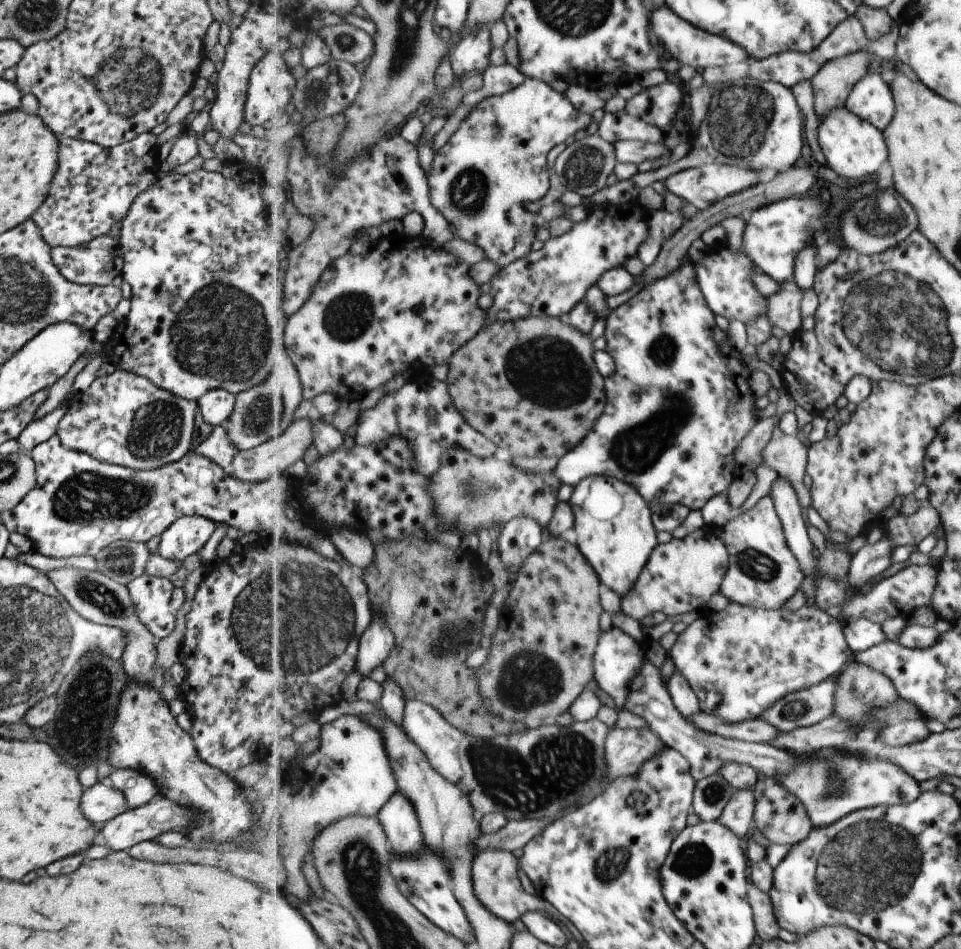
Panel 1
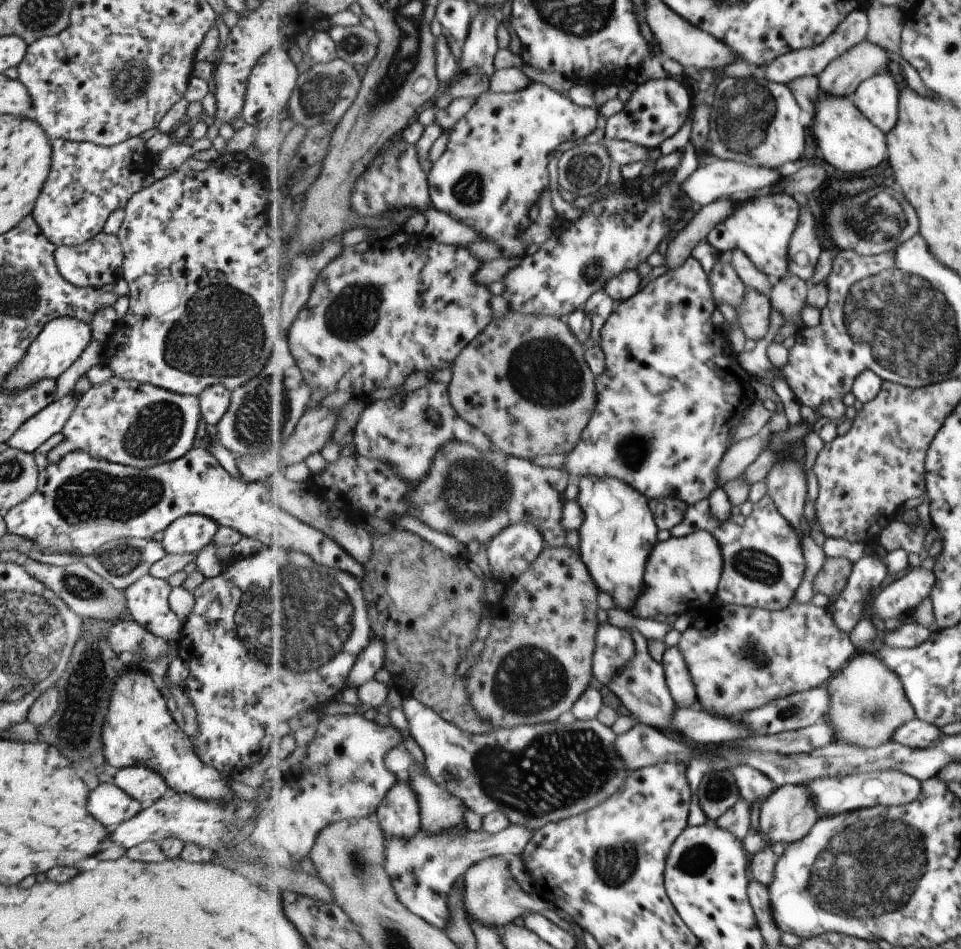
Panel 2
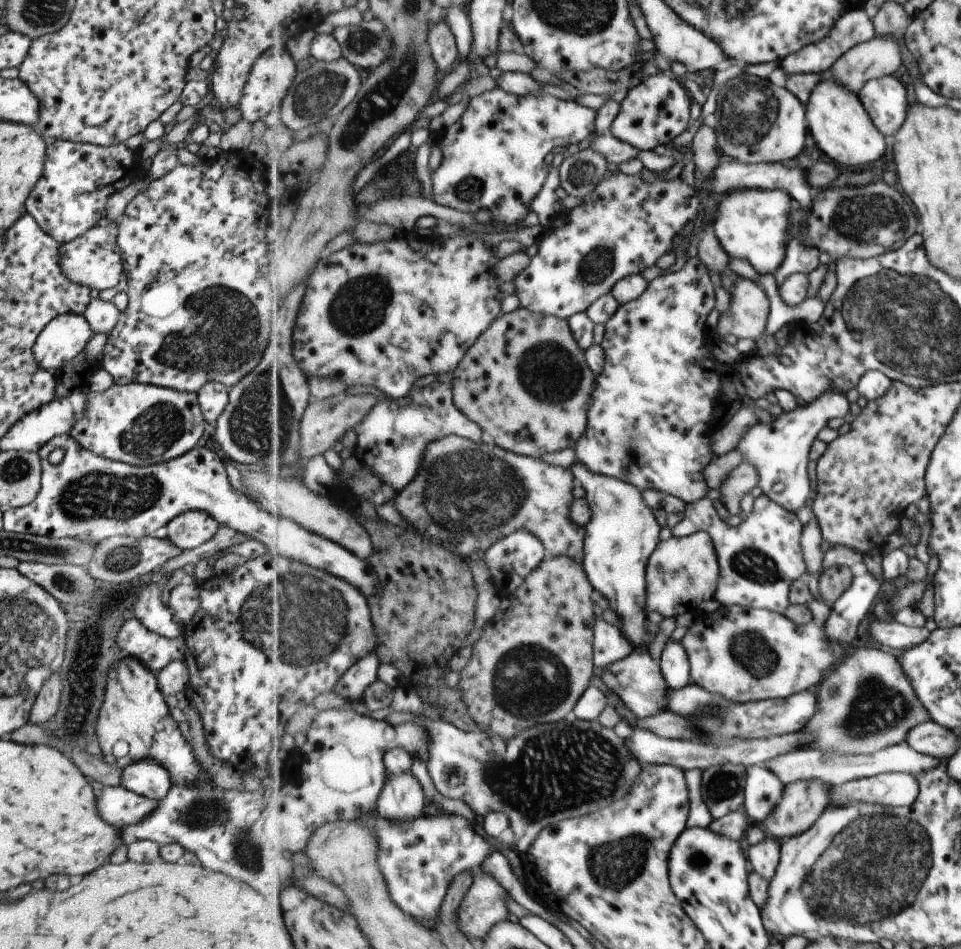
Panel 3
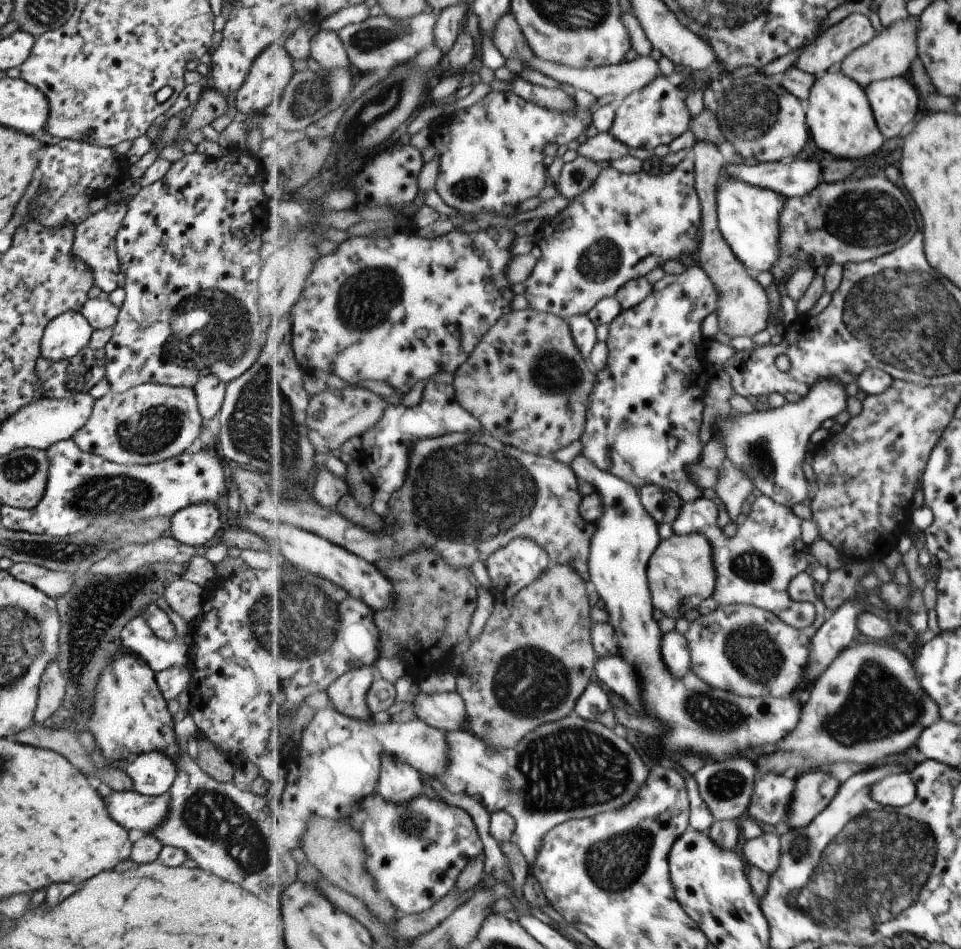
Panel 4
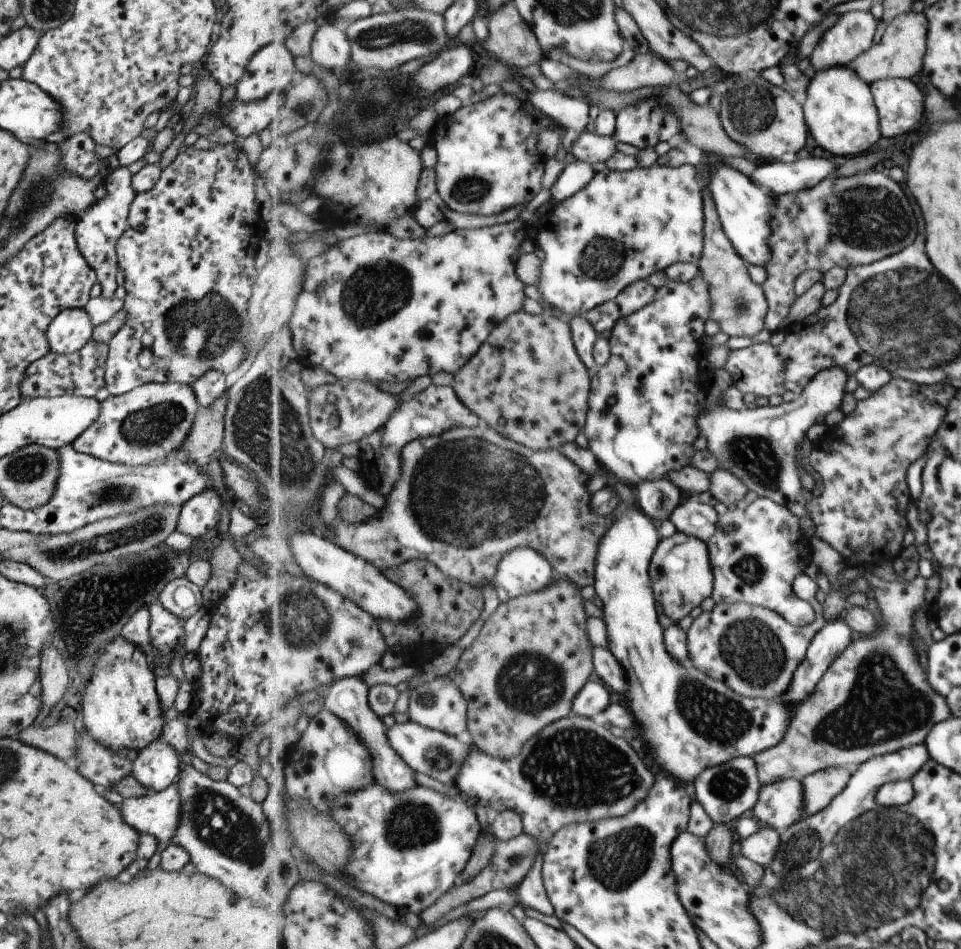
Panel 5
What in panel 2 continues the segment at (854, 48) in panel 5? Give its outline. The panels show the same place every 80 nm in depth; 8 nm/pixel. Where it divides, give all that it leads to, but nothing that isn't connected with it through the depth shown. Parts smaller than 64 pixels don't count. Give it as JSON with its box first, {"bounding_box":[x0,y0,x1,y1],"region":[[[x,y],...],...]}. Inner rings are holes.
{"bounding_box":[763,10,870,83],"region":[[[856,10],[850,12],[848,17],[839,24],[835,32],[826,38],[825,42],[817,46],[793,51],[776,58],[770,65],[763,66],[767,78],[778,83],[791,82],[796,78],[804,76],[819,76],[834,60],[837,60],[842,54],[845,54],[850,48],[867,40],[870,27],[868,12],[866,10]]]}

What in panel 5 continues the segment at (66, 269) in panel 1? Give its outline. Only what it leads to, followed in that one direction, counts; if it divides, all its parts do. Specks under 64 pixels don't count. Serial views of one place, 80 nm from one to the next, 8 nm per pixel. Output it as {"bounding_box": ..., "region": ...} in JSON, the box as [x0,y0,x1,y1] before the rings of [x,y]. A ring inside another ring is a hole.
{"bounding_box":[74,166,135,300],"region":[[[113,166],[103,182],[105,196],[97,199],[90,208],[75,219],[74,240],[77,251],[95,272],[96,282],[101,286],[100,297],[106,300],[112,299],[116,290],[115,274],[117,274],[118,266],[115,244],[117,244],[117,238],[127,228],[128,207],[135,194],[131,189],[131,176],[126,167]]]}

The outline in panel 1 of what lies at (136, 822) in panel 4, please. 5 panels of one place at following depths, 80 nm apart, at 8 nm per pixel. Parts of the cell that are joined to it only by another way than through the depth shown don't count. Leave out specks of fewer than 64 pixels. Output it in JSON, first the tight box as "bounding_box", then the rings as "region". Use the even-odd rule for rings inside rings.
{"bounding_box":[79,781,130,827],"region":[[[97,781],[93,786],[84,790],[79,804],[82,815],[98,827],[130,809],[123,793],[106,781]]]}

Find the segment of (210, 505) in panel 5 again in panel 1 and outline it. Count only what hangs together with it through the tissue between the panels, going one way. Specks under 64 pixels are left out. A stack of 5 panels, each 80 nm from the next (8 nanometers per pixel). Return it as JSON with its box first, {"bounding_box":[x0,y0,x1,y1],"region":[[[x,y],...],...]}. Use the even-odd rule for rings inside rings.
{"bounding_box":[156,515,215,562],"region":[[[185,515],[174,520],[160,535],[156,554],[163,559],[181,562],[185,556],[196,553],[211,536],[215,523],[199,515]]]}

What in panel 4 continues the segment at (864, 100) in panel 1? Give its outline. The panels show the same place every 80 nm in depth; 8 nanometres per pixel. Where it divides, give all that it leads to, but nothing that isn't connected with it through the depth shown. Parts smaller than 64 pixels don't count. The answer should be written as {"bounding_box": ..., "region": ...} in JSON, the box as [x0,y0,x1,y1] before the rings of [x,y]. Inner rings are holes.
{"bounding_box":[866,77,921,139],"region":[[[904,77],[873,81],[866,91],[886,139],[903,136],[903,130],[917,120],[921,98],[915,85]]]}

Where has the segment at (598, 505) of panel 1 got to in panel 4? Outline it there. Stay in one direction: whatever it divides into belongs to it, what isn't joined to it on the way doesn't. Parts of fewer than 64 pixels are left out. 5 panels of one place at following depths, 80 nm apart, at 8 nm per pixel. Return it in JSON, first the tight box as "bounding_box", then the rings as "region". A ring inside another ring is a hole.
{"bounding_box":[572,453,806,761],"region":[[[583,453],[577,455],[572,462],[574,471],[578,477],[593,485],[604,500],[603,516],[597,521],[598,529],[593,537],[590,552],[590,586],[596,588],[596,592],[604,601],[605,610],[609,616],[609,623],[615,629],[618,642],[618,655],[629,661],[636,670],[641,672],[642,701],[645,703],[645,712],[655,716],[665,724],[667,732],[663,734],[663,742],[669,750],[675,752],[691,753],[699,757],[713,758],[715,761],[725,761],[731,757],[739,757],[748,749],[755,749],[763,745],[778,745],[799,724],[802,708],[806,701],[805,696],[798,693],[793,697],[779,698],[769,695],[760,697],[744,697],[731,691],[715,688],[705,682],[698,674],[690,670],[679,678],[672,673],[662,655],[664,632],[661,625],[653,616],[654,598],[650,589],[649,568],[651,557],[658,549],[662,541],[659,536],[659,523],[651,516],[651,513],[643,506],[642,492],[626,480],[613,473],[601,470],[590,458]]]}

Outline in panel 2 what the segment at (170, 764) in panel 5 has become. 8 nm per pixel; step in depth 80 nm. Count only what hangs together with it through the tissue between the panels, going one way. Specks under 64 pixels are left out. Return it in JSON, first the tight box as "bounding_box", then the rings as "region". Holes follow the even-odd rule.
{"bounding_box":[112,765,169,808],"region":[[[141,765],[116,769],[112,782],[143,808],[151,806],[151,803],[169,792],[166,781],[158,772]]]}

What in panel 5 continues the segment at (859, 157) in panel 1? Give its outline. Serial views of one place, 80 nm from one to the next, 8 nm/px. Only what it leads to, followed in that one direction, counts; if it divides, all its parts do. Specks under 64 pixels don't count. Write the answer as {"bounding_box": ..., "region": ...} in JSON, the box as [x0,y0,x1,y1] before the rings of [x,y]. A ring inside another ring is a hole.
{"bounding_box":[804,66,883,157],"region":[[[848,66],[810,72],[810,76],[804,111],[807,125],[818,146],[839,157],[857,157],[869,153],[883,137],[879,110],[875,106],[870,84]]]}

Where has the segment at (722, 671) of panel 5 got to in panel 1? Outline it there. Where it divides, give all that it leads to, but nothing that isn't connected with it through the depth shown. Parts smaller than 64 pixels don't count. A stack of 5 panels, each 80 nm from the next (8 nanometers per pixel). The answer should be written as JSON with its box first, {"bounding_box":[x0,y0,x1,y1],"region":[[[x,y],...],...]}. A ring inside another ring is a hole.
{"bounding_box":[669,601,855,724],"region":[[[731,601],[720,611],[704,611],[699,619],[678,635],[669,654],[697,693],[701,710],[716,714],[724,721],[739,724],[759,719],[788,694],[817,686],[825,679],[837,678],[855,658],[854,650],[845,640],[843,626],[843,622],[833,618],[817,604],[803,605],[797,610],[784,607],[756,609]]]}

